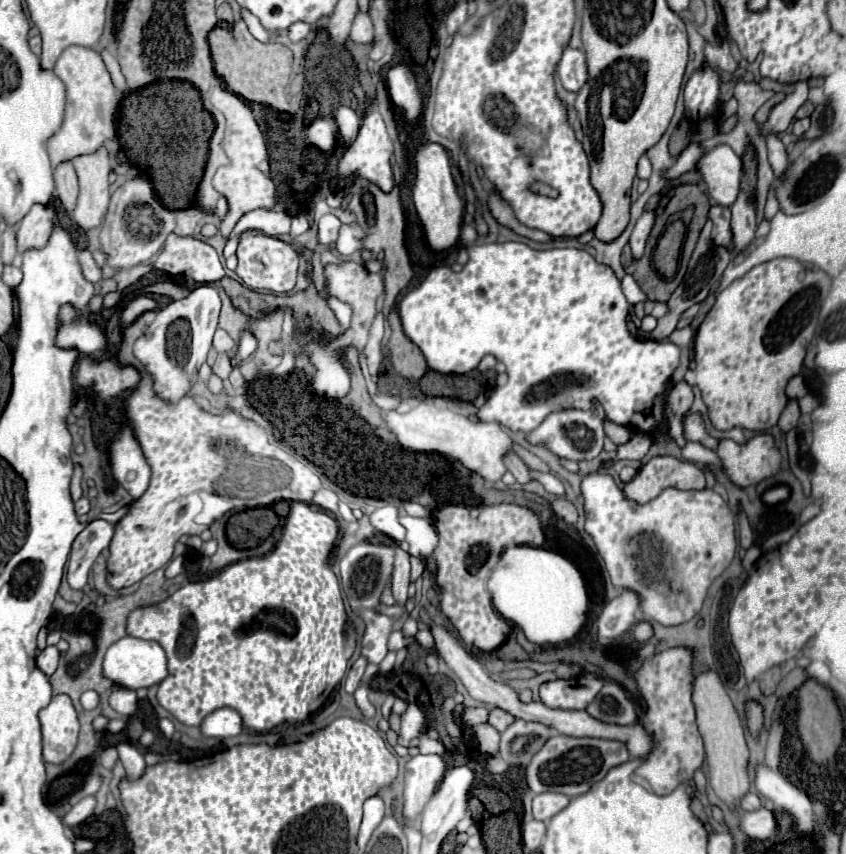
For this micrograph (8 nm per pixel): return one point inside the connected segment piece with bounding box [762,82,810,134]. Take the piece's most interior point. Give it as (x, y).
(782, 116)

